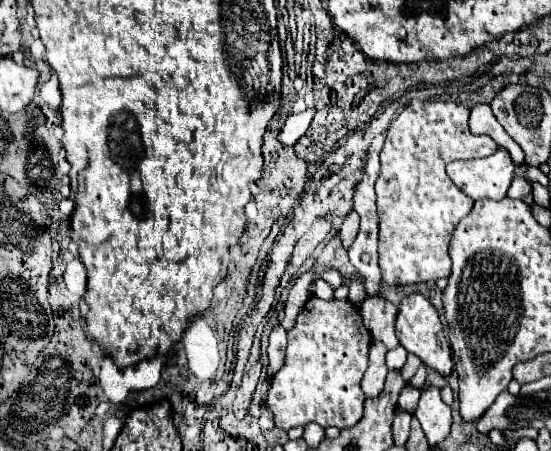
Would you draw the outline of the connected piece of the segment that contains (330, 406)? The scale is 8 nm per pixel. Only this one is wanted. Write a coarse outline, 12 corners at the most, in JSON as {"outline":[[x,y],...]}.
{"outline":[[311,297],[267,405],[285,431],[363,417],[371,335]]}

